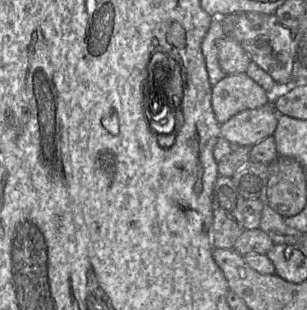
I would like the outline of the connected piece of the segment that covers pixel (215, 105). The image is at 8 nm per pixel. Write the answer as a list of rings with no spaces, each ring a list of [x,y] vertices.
[[[245,72],[226,75],[212,86],[211,105],[219,124],[244,110],[269,103],[273,103],[273,97]]]

